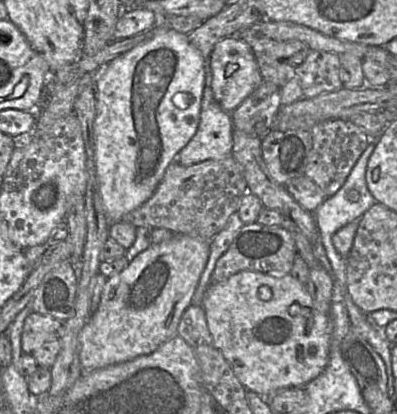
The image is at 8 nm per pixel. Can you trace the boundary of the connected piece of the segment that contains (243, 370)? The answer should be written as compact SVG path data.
M251 270L238 272L221 282L211 283L205 291L202 305L206 313L208 329L212 335L215 347L222 352L223 356L230 364L235 376L247 391L254 392L262 397L268 397L282 388L304 387L306 384L317 378L328 364L332 335L330 315L329 313L322 313L315 308L313 299L306 285L300 283L290 273L283 277L276 277Z

